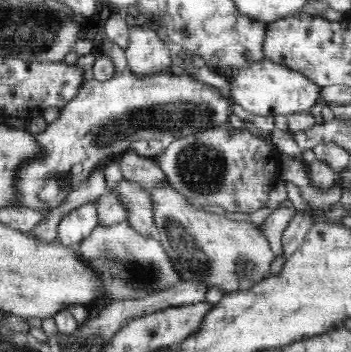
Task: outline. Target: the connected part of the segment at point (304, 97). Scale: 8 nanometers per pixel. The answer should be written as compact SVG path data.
M256 62L246 66L237 74L226 76L230 83L230 95L236 104L254 115L290 115L294 112L308 111L316 105L320 97L321 86L314 83L309 77L296 72L294 69L281 64Z

